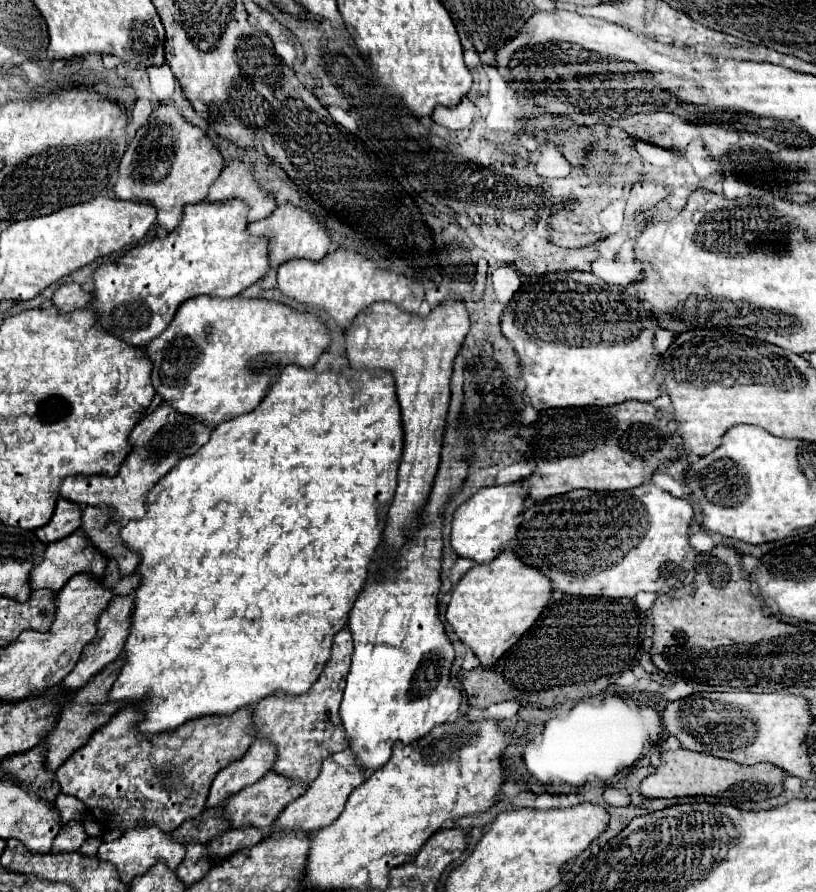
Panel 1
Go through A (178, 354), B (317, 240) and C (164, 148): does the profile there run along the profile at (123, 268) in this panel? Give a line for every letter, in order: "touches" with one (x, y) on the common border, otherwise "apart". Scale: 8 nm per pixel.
A: touches (183, 303)
B: touches (266, 244)
C: touches (183, 213)

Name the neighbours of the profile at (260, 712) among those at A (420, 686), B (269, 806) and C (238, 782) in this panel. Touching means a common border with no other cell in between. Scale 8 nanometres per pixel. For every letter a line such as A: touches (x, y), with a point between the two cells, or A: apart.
A: touches (344, 688)
B: touches (288, 778)
C: touches (273, 748)

